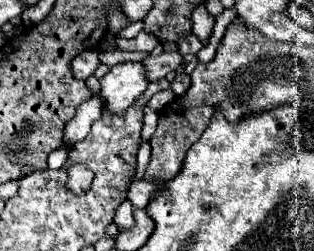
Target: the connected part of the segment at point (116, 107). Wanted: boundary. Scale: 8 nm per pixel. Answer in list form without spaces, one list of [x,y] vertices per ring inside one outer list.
[[[116,64],[110,68],[106,76],[100,78],[100,92],[98,98],[102,100],[102,106],[106,112],[114,116],[122,116],[128,106],[134,104],[134,100],[146,90],[146,72],[142,70],[142,64]]]

